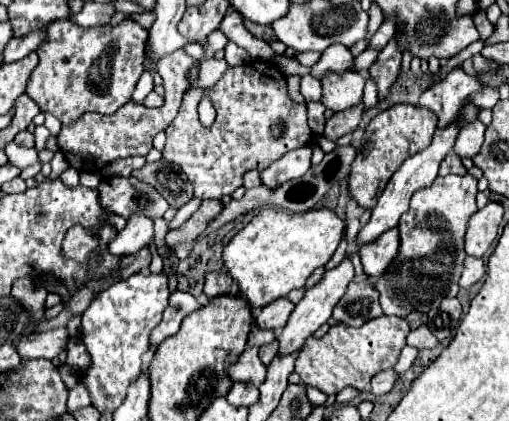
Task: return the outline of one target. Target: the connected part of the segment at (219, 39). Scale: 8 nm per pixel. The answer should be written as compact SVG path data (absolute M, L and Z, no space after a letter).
M213 31L213 33L211 33L207 39L209 39L209 45L205 47L205 59L213 59L215 51L225 49L225 45L229 43L229 39L221 35L221 31Z

